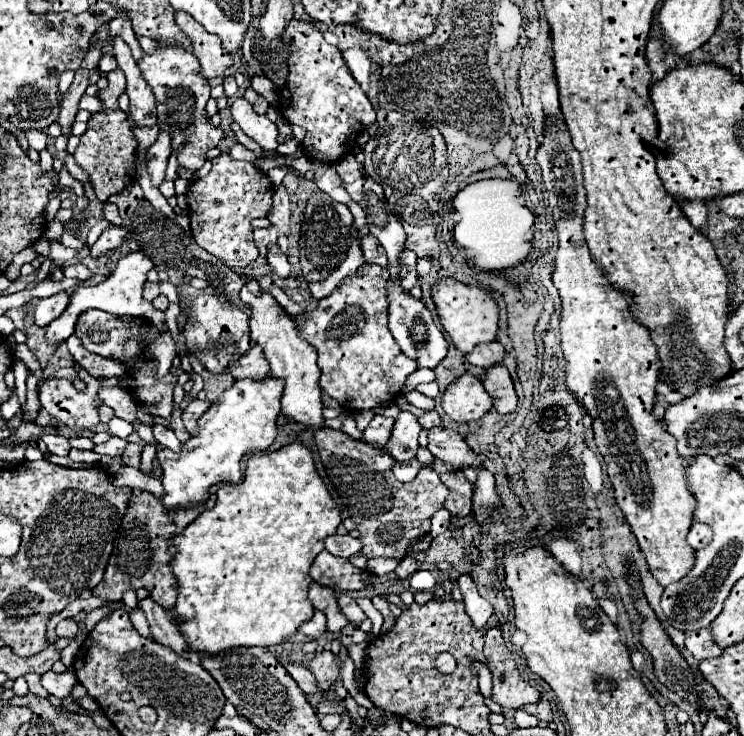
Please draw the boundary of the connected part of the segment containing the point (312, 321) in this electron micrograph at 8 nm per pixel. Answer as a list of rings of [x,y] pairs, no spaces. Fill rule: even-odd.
[[[362,265],[356,273],[348,275],[332,295],[320,299],[314,311],[292,315],[300,337],[318,351],[322,393],[334,397],[346,411],[374,409],[380,403],[396,399],[408,375],[418,367],[416,361],[400,353],[388,329],[386,281],[386,269]]]

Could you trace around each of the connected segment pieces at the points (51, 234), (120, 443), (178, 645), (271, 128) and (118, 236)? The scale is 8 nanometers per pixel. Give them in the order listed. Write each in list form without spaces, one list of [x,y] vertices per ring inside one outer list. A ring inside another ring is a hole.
[[[54,219],[48,222],[48,229],[44,234],[49,241],[58,241],[60,243],[63,232],[64,229],[62,224],[57,219]]]
[[[110,437],[110,441],[106,443],[100,443],[94,447],[96,453],[100,455],[110,455],[110,457],[116,457],[116,455],[122,455],[124,449],[126,449],[128,441],[126,439],[120,439],[120,437]]]
[[[150,597],[140,599],[138,607],[144,611],[144,615],[146,615],[148,623],[150,623],[152,637],[158,643],[162,643],[162,645],[170,647],[172,651],[176,651],[178,655],[188,657],[188,653],[184,651],[184,637],[180,635],[180,631],[176,629],[176,625],[170,621],[170,617],[166,615],[166,611],[156,601],[152,601]]]
[[[240,97],[232,103],[232,117],[240,125],[240,129],[250,139],[254,139],[264,151],[276,151],[276,147],[278,147],[276,125],[268,117],[258,115],[244,97]]]
[[[110,225],[108,229],[102,231],[102,235],[98,237],[98,241],[90,247],[90,255],[92,255],[92,257],[100,257],[100,255],[104,255],[104,253],[108,253],[108,251],[120,247],[120,245],[124,243],[126,235],[128,235],[128,231],[126,231],[124,227]]]

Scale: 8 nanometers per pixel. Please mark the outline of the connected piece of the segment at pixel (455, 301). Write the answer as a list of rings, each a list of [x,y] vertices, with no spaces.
[[[440,279],[432,287],[432,297],[436,303],[436,311],[440,317],[440,323],[444,331],[450,335],[454,347],[466,355],[480,343],[492,343],[496,341],[498,333],[498,307],[490,299],[490,295],[474,285],[460,283],[456,279]]]

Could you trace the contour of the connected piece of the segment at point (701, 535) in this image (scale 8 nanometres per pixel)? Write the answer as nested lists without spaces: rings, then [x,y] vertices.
[[[694,521],[692,529],[688,533],[688,545],[698,551],[700,547],[706,547],[710,541],[712,541],[712,529],[708,525],[704,525],[704,523]]]

